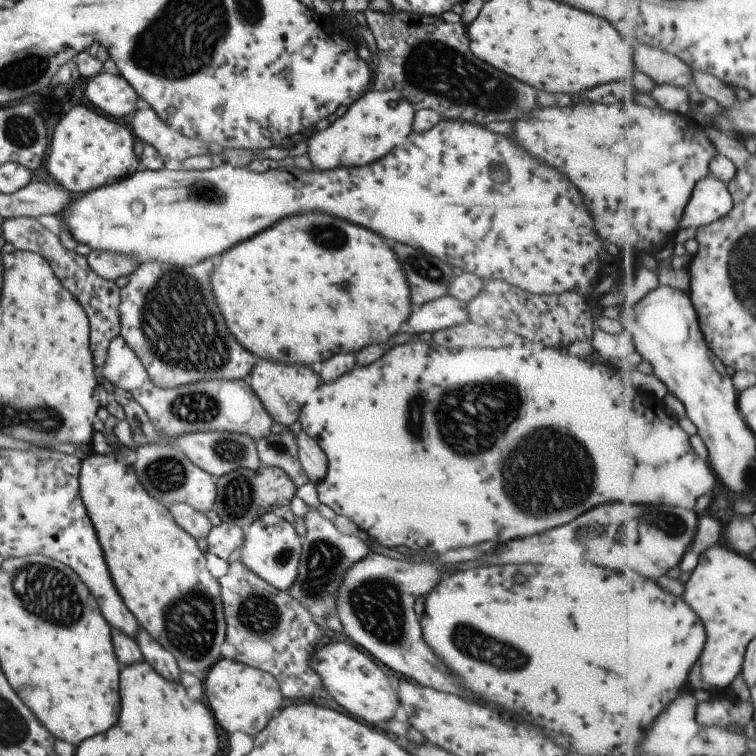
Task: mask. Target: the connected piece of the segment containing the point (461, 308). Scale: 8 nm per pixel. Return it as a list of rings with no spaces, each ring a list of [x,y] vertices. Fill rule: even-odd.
[[[443,295],[417,308],[413,306],[407,324],[415,332],[434,333],[465,321],[467,321],[466,303],[451,295]]]

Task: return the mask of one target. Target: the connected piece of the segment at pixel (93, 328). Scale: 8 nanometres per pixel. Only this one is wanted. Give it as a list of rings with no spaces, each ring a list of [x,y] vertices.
[[[13,217],[4,219],[1,228],[7,232],[4,234],[6,241],[12,244],[15,250],[37,253],[47,261],[63,288],[66,288],[72,297],[79,301],[80,307],[83,307],[88,318],[88,341],[93,364],[103,366],[108,344],[111,339],[119,336],[120,288],[115,285],[114,281],[101,278],[95,271],[92,271],[85,256],[75,253],[73,249],[65,249],[59,237],[49,230],[44,220],[36,217]]]

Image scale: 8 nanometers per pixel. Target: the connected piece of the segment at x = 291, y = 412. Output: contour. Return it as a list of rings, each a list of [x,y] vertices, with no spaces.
[[[256,359],[246,381],[273,422],[277,422],[285,428],[298,420],[301,402],[304,402],[303,396],[309,394],[319,384],[317,374],[313,374],[311,368],[279,364],[267,359]]]

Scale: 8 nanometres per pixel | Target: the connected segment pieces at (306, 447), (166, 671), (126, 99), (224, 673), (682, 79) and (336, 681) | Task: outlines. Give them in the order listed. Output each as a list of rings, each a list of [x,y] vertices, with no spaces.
[[[300,431],[296,438],[296,449],[298,463],[306,474],[307,480],[313,484],[319,482],[326,471],[326,456],[319,448],[319,445],[307,433]]]
[[[139,627],[134,636],[134,641],[139,647],[142,660],[145,661],[155,672],[159,672],[159,676],[163,676],[165,680],[179,682],[179,667],[171,653],[163,647],[151,636],[145,634],[145,631]]]
[[[97,72],[87,78],[84,94],[95,110],[116,120],[122,121],[135,112],[135,91],[119,74]]]
[[[221,656],[201,679],[203,701],[212,712],[215,722],[226,732],[239,731],[247,736],[255,736],[278,710],[283,700],[279,685],[271,674],[235,659]]]
[[[636,45],[637,70],[648,74],[657,85],[693,89],[691,67],[674,54],[649,45]]]
[[[324,641],[316,651],[310,654],[308,664],[319,677],[322,688],[352,717],[363,720],[367,724],[375,724],[375,728],[381,729],[385,728],[386,720],[397,718],[398,697],[389,685],[387,676],[381,672],[369,656],[359,652],[349,642]]]

